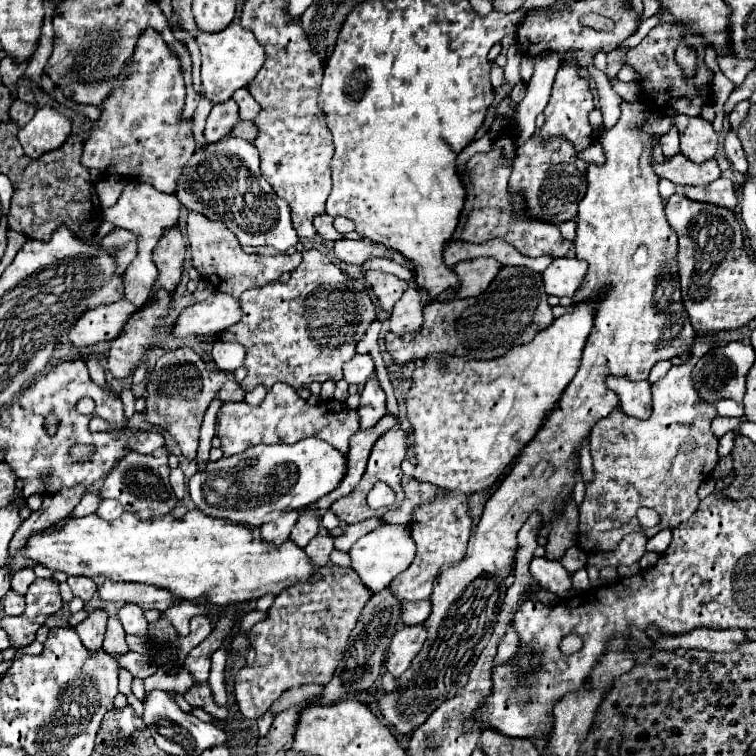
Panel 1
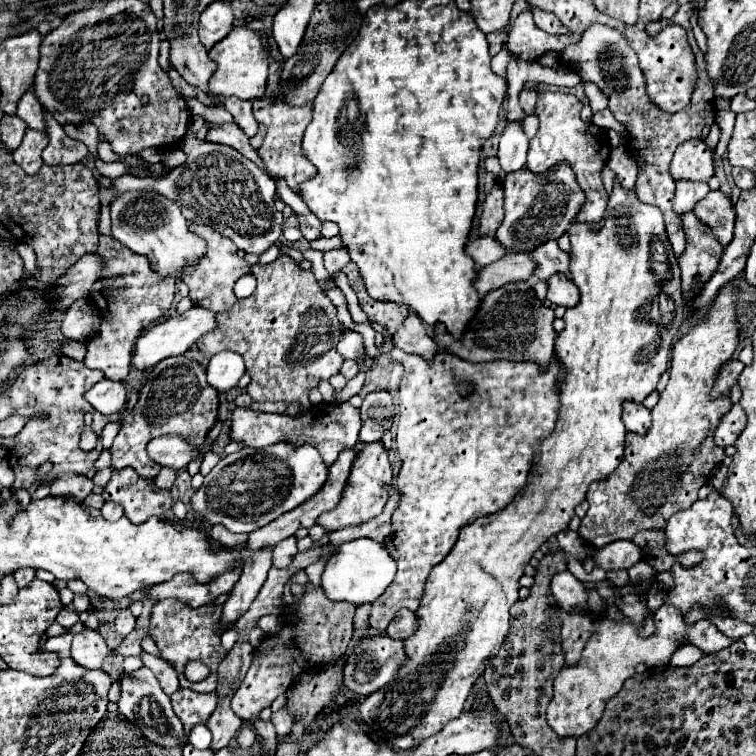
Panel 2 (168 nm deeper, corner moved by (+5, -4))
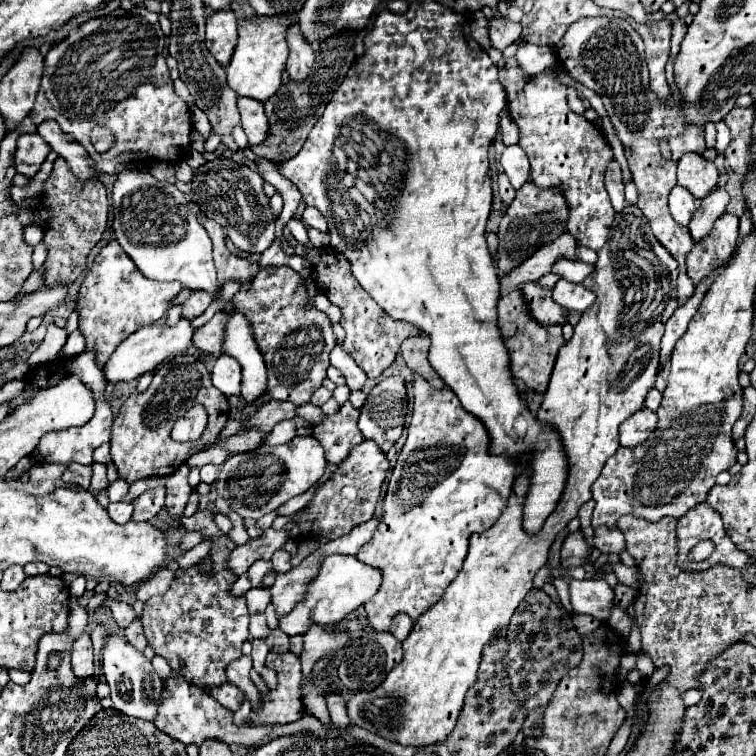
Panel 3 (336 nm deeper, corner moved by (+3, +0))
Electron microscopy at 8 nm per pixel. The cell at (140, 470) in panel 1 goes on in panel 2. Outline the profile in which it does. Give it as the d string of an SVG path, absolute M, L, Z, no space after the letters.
M115 469L111 481L105 485L103 499L123 505L125 517L137 525L153 515L163 515L173 505L169 491L157 489L153 481L141 481L133 469Z

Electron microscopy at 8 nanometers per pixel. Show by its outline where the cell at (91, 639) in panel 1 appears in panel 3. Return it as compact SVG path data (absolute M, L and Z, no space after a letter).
M83 633L83 635L75 641L71 665L73 665L73 673L75 673L79 679L91 677L91 675L95 673L95 653L93 653L91 637L89 637L87 633Z

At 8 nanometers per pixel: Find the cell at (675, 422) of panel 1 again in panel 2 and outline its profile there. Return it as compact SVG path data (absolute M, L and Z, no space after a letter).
M733 281L725 283L725 287L719 289L719 293L717 293L717 297L715 297L715 301L713 301L709 313L705 315L705 319L701 319L695 327L691 327L691 331L689 331L687 335L683 335L679 341L673 343L673 349L671 349L671 369L669 369L669 383L667 383L667 389L661 393L659 403L657 403L657 405L653 407L653 411L651 411L651 415L653 415L653 425L651 425L649 433L643 435L643 437L641 437L641 435L635 435L635 433L627 433L625 457L622 458L618 467L607 477L607 479L605 479L605 481L597 481L597 483L591 483L591 485L589 485L589 489L587 489L589 511L587 511L587 515L581 519L579 535L581 535L585 541L589 541L595 549L601 549L603 545L613 543L613 541L617 541L617 539L633 539L635 533L645 531L645 529L665 529L667 519L669 519L673 513L677 513L679 509L687 509L689 505L693 505L693 503L697 501L697 491L699 491L703 485L709 483L709 479L711 479L715 467L725 459L725 449L723 449L723 447L717 447L717 445L713 443L713 433L715 433L715 429L717 429L717 423L719 423L721 417L733 407L733 403L731 403L729 395L709 397L709 393L711 393L711 389L713 389L713 383L715 383L715 379L717 379L721 367L723 367L725 363L731 361L731 357L733 357L733 353L735 353L735 349L737 349L737 343L739 343L739 327L737 327L737 293L739 293L739 291L737 291L737 287L733 285Z

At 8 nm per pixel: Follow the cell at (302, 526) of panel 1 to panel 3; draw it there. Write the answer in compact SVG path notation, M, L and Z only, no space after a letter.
M277 549L277 551L273 553L271 563L273 563L275 573L285 573L285 571L291 569L291 555L289 555L285 549Z

